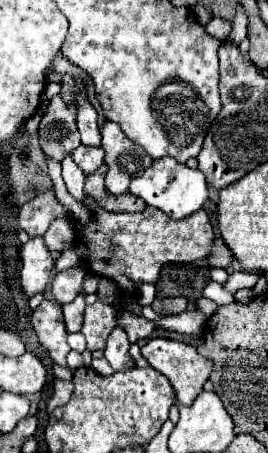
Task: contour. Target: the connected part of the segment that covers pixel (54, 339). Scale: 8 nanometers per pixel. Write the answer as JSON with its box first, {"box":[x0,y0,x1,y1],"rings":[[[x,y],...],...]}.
{"box":[30,299,70,367],"rings":[[[44,299],[30,319],[40,345],[50,353],[52,361],[66,367],[66,355],[70,347],[66,343],[66,327],[62,319],[62,307],[56,301]]]}

